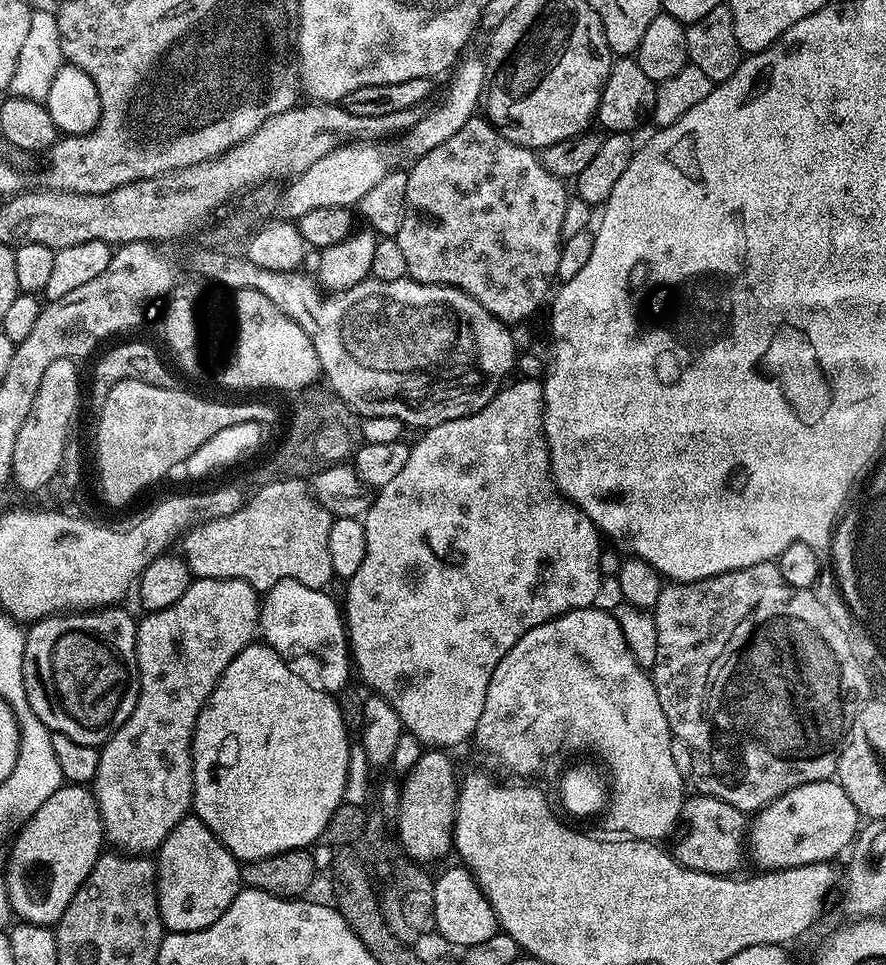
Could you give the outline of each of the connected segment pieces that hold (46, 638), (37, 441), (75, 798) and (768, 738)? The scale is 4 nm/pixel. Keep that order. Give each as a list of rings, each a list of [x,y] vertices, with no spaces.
[[[109,606],[87,614],[57,614],[37,620],[24,638],[24,681],[28,704],[51,732],[66,734],[86,746],[103,746],[130,718],[140,697],[136,665],[136,626],[124,606]]]
[[[72,358],[50,362],[46,374],[42,374],[42,382],[38,382],[38,394],[34,394],[30,414],[26,414],[26,422],[22,422],[22,430],[18,430],[14,438],[12,480],[24,492],[47,489],[50,478],[58,473],[76,411],[80,408],[80,372],[76,363]]]
[[[65,783],[34,814],[19,832],[15,833],[11,841],[12,849],[8,852],[8,869],[4,872],[4,884],[8,887],[8,900],[12,908],[17,912],[21,921],[30,924],[46,924],[55,926],[59,924],[66,906],[78,894],[82,882],[94,870],[97,858],[102,855],[105,847],[104,823],[100,817],[100,811],[96,805],[96,798],[91,787],[82,784]]]
[[[765,562],[729,570],[717,576],[668,582],[658,594],[654,609],[658,630],[658,658],[650,670],[652,685],[662,702],[662,714],[666,714],[668,729],[673,737],[682,739],[692,751],[691,783],[696,783],[695,791],[701,796],[713,796],[722,802],[730,802],[740,812],[755,814],[782,794],[803,784],[831,780],[836,776],[836,763],[840,760],[840,749],[852,727],[852,719],[858,714],[861,704],[869,699],[867,675],[851,648],[849,633],[840,629],[840,624],[828,613],[828,608],[815,596],[815,591],[790,586],[782,578],[779,563]]]

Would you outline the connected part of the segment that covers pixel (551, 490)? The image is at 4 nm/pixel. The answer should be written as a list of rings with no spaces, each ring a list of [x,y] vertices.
[[[513,379],[507,386],[501,387],[496,393],[495,398],[489,404],[477,407],[477,412],[472,412],[469,416],[456,416],[453,420],[444,420],[441,424],[436,424],[417,444],[413,443],[410,447],[410,458],[406,458],[406,466],[402,466],[401,472],[386,486],[382,486],[375,493],[372,504],[368,511],[364,513],[364,529],[366,530],[366,558],[362,558],[362,566],[358,566],[358,574],[354,574],[352,579],[347,581],[348,597],[342,600],[342,612],[346,617],[346,631],[348,643],[350,645],[350,660],[360,671],[360,676],[364,679],[364,684],[375,695],[381,696],[390,706],[394,706],[394,714],[404,724],[404,732],[413,735],[420,740],[420,743],[432,750],[452,750],[455,744],[460,744],[463,740],[473,739],[478,718],[482,718],[482,706],[486,706],[486,690],[498,662],[516,645],[523,636],[534,626],[542,626],[562,614],[572,612],[576,608],[582,608],[582,556],[594,556],[594,533],[598,531],[596,523],[578,505],[572,503],[559,488],[556,481],[552,479],[552,456],[548,453],[548,439],[544,436],[544,386],[539,379],[537,380],[516,380]]]

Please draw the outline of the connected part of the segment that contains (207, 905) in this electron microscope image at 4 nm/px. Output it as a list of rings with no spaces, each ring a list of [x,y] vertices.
[[[194,814],[181,818],[178,826],[170,830],[170,834],[160,843],[154,856],[156,865],[156,897],[160,917],[168,932],[197,932],[209,928],[234,902],[234,898],[242,891],[240,879],[240,864],[235,856],[231,856],[226,846],[216,837],[207,826]]]

